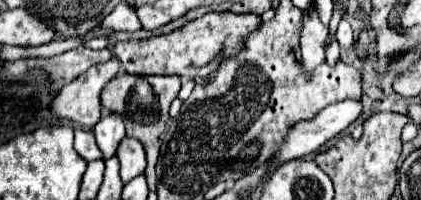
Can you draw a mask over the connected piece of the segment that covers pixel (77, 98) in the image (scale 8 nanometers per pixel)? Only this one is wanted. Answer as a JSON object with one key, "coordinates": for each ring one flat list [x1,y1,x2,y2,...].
{"coordinates":[[112,58,102,66,92,66,82,78,76,78,58,92,50,106,52,112,84,126,96,126,100,120,100,90,106,82,116,78,118,72,118,58]]}

